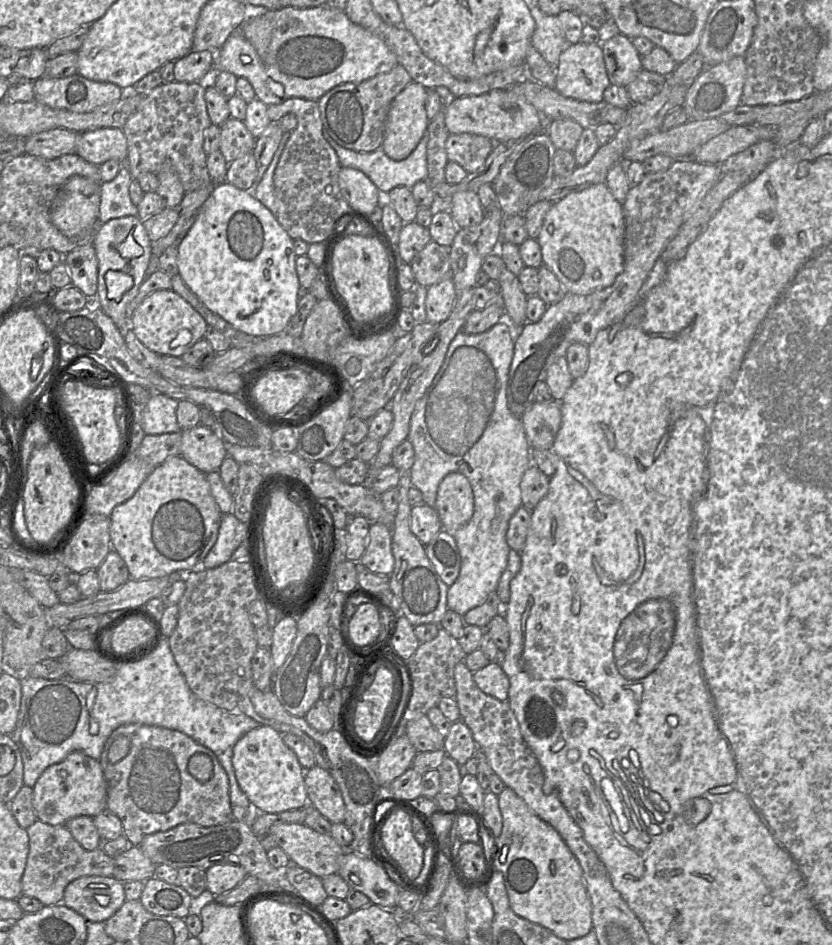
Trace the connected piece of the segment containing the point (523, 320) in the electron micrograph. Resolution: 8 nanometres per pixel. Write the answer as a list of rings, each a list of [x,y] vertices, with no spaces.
[[[503,265],[498,283],[504,299],[505,312],[512,318],[514,324],[524,326],[527,323],[526,310],[529,296],[524,293],[518,276]]]

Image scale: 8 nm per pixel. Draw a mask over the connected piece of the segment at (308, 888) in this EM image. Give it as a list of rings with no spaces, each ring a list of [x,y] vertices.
[[[290,864],[284,870],[284,877],[294,890],[313,903],[322,904],[328,896],[322,879],[297,865]]]

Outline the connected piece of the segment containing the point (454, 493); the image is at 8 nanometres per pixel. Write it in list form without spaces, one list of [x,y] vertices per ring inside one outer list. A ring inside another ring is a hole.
[[[459,472],[447,474],[439,484],[435,509],[443,529],[454,532],[467,524],[474,513],[474,495],[467,477]]]

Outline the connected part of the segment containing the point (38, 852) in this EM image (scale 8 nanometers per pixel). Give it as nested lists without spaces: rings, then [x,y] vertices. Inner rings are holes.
[[[37,820],[26,831],[29,837],[29,853],[21,879],[22,895],[36,898],[44,906],[55,905],[63,902],[64,890],[72,881],[83,876],[113,875],[114,857],[107,855],[101,847],[93,851],[84,849],[65,825],[51,825]]]

